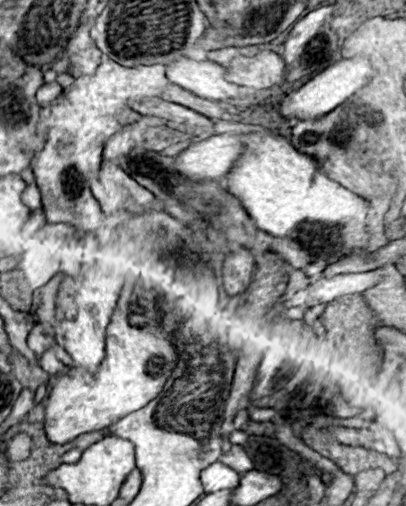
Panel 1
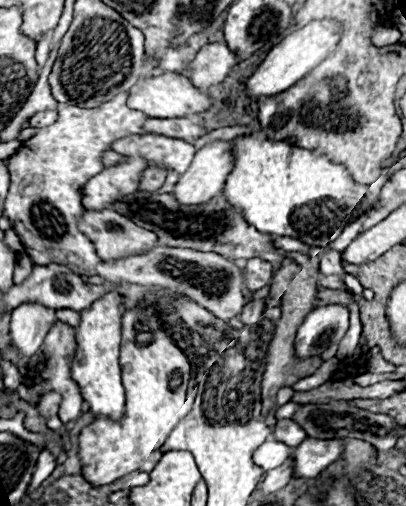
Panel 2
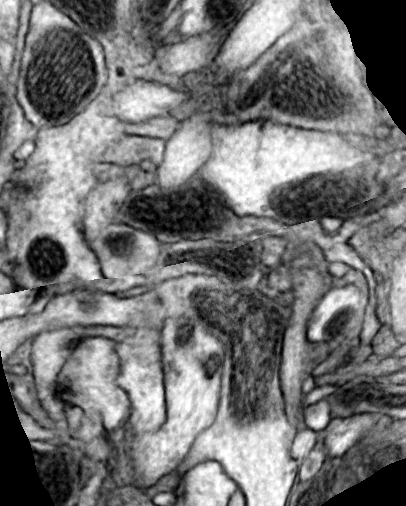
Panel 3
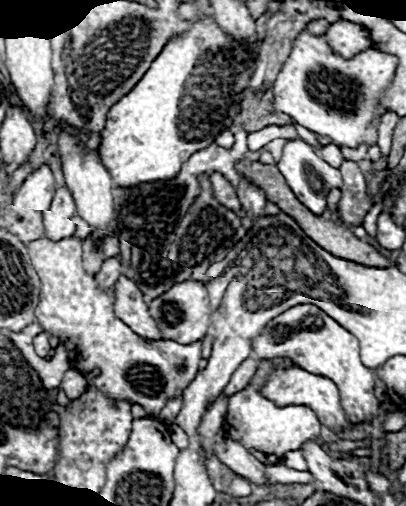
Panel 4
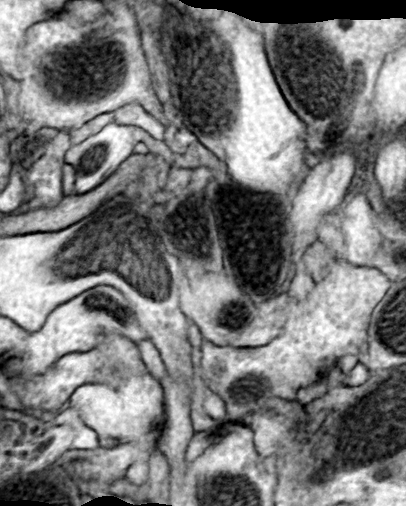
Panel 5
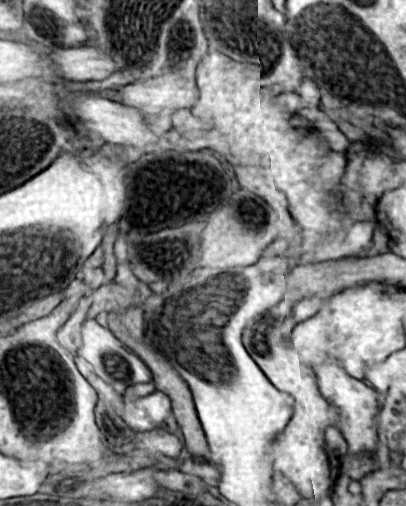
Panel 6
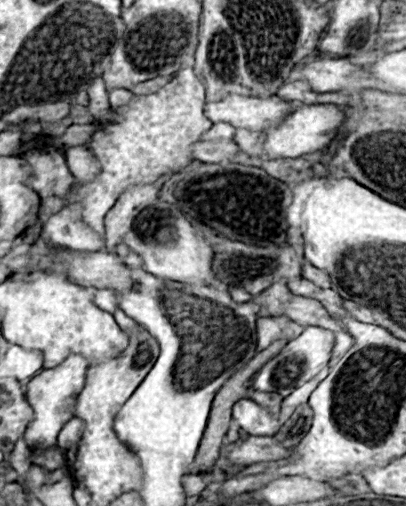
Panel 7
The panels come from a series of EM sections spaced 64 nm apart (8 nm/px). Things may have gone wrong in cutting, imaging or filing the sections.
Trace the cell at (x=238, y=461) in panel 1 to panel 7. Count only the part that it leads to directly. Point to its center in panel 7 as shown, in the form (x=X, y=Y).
(x=259, y=449)

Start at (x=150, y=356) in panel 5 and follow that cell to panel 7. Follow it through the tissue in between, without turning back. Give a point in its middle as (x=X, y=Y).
(x=109, y=302)

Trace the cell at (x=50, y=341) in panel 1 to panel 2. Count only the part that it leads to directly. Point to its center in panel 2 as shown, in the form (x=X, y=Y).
(x=49, y=403)

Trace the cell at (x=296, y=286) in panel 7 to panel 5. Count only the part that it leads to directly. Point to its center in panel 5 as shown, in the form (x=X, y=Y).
(x=181, y=137)

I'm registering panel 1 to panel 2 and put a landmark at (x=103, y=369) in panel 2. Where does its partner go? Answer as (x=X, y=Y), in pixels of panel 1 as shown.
(x=91, y=331)

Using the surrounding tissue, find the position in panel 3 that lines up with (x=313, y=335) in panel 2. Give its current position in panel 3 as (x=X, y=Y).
(x=323, y=320)

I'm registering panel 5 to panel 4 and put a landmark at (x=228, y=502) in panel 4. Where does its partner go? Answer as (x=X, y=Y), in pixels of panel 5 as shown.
(x=144, y=492)

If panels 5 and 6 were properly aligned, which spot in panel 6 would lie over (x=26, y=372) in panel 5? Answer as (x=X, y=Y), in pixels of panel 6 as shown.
(x=338, y=424)

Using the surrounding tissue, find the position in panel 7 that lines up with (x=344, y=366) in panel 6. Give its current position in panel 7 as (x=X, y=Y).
(x=61, y=355)

